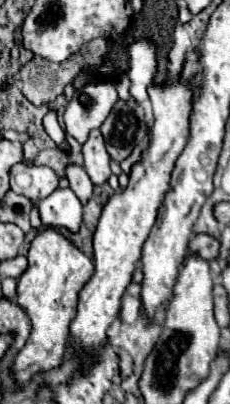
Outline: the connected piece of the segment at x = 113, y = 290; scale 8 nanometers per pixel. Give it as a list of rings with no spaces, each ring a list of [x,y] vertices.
[[[179,76],[173,82],[149,86],[147,92],[153,104],[155,118],[149,130],[149,144],[143,150],[141,160],[133,164],[127,188],[117,190],[113,196],[109,196],[107,204],[101,210],[101,218],[93,234],[95,274],[79,292],[77,316],[71,322],[71,344],[75,348],[75,360],[81,364],[81,368],[93,366],[93,358],[107,342],[107,330],[119,318],[121,298],[131,284],[137,262],[141,260],[141,250],[157,220],[157,210],[163,204],[163,198],[171,192],[171,172],[175,168],[175,160],[189,140],[189,116],[195,96],[191,80],[193,76],[187,80]]]

